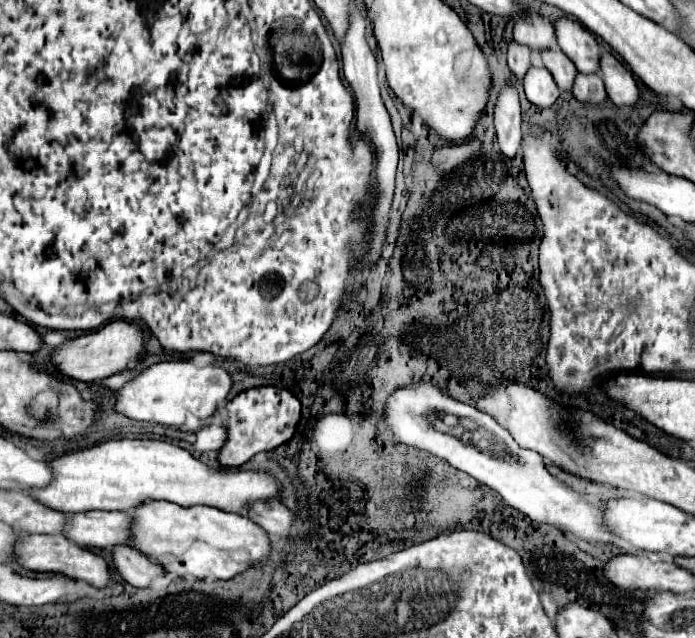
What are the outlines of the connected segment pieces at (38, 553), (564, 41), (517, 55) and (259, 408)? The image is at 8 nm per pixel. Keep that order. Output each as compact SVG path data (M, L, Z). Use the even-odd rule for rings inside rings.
M25 535L17 543L17 563L37 573L61 573L65 577L85 581L97 589L103 589L113 583L111 569L101 555L95 555L93 551L79 547L63 535Z
M563 17L555 21L555 33L561 51L573 59L579 73L599 73L601 47L591 31L583 29L577 21Z
M511 43L509 51L507 51L507 61L509 61L509 69L513 71L513 75L521 81L523 75L529 71L531 67L531 59L529 59L531 51L519 43Z
M255 387L239 393L235 399L227 403L229 411L229 439L219 453L219 463L223 467L241 467L253 455L261 451L271 451L283 443L287 443L297 429L301 419L301 403L299 399L281 387Z

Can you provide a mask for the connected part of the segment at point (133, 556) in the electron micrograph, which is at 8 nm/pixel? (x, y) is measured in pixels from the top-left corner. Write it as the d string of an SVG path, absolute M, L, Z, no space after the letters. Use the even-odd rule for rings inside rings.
M143 503L133 515L137 521L135 549L115 547L113 551L115 569L133 587L167 587L181 579L185 583L229 580L247 571L253 563L263 563L271 555L271 539L265 529L243 515L219 511L215 507L185 509L175 507L175 503ZM165 573L167 582L151 584L155 577Z

